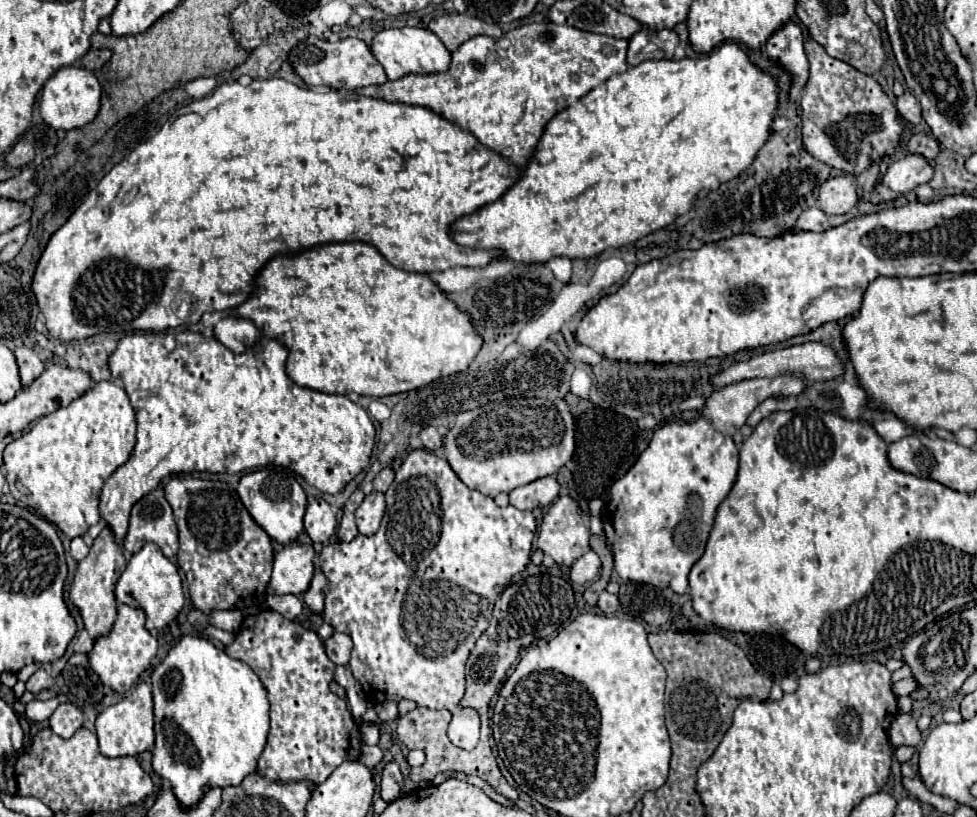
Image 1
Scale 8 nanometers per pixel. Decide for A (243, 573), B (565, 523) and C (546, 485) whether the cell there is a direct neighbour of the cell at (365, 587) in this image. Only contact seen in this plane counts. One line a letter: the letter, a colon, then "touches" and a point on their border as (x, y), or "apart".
A: apart
B: touches (535, 534)
C: touches (519, 508)

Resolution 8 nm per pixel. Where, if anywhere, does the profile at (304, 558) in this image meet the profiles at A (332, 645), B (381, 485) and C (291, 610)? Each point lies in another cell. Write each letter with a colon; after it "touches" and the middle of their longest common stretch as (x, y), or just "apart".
A: apart
B: apart
C: touches (284, 594)

